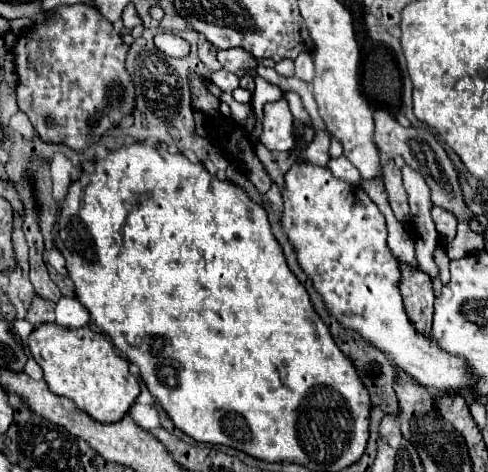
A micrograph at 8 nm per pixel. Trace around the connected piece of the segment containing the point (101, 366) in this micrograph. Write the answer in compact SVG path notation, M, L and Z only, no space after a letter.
M44 323L30 333L28 349L36 363L44 369L44 381L48 383L50 391L72 399L76 407L100 423L114 423L124 419L140 395L140 385L130 373L128 361L122 359L114 351L114 345L96 329L70 329L56 323Z

